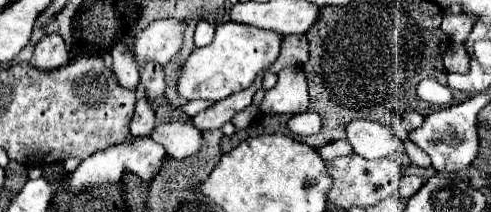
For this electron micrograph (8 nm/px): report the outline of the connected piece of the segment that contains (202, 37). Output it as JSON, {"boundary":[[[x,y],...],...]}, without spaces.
{"boundary":[[[200,21],[200,23],[196,25],[196,35],[194,35],[196,47],[208,45],[208,43],[212,41],[212,37],[214,37],[214,31],[216,31],[216,25],[214,25],[214,23],[210,23],[210,21]]]}

